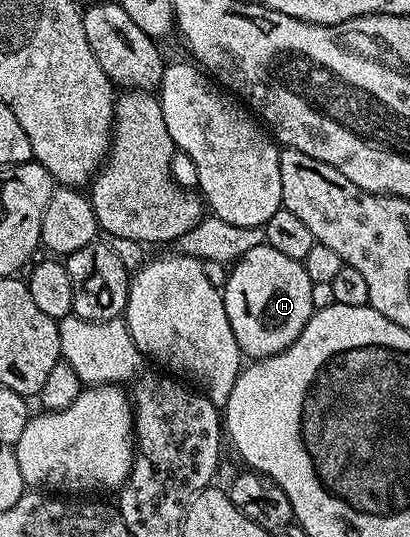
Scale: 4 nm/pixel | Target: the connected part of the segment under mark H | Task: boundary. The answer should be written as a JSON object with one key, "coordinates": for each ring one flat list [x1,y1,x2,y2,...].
{"coordinates":[[265,242,234,261,221,294,243,357,275,356,296,342,316,311,312,306,313,285,301,260,288,258]]}

